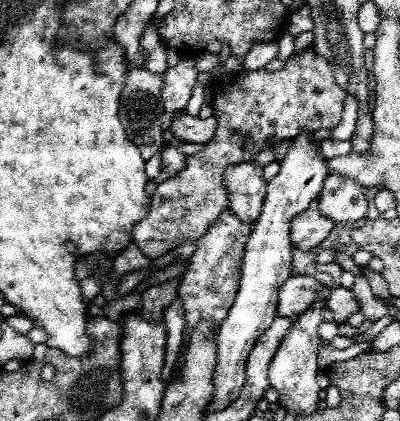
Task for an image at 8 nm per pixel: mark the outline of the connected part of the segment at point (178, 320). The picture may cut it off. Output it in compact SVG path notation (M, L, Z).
M174 299L174 303L164 311L164 323L168 331L168 343L166 343L166 365L162 371L162 379L170 379L178 351L182 347L182 331L184 331L184 309L180 299Z

